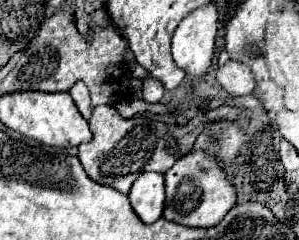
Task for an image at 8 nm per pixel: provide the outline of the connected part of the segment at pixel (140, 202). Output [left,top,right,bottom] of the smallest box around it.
[129,172,165,224]

